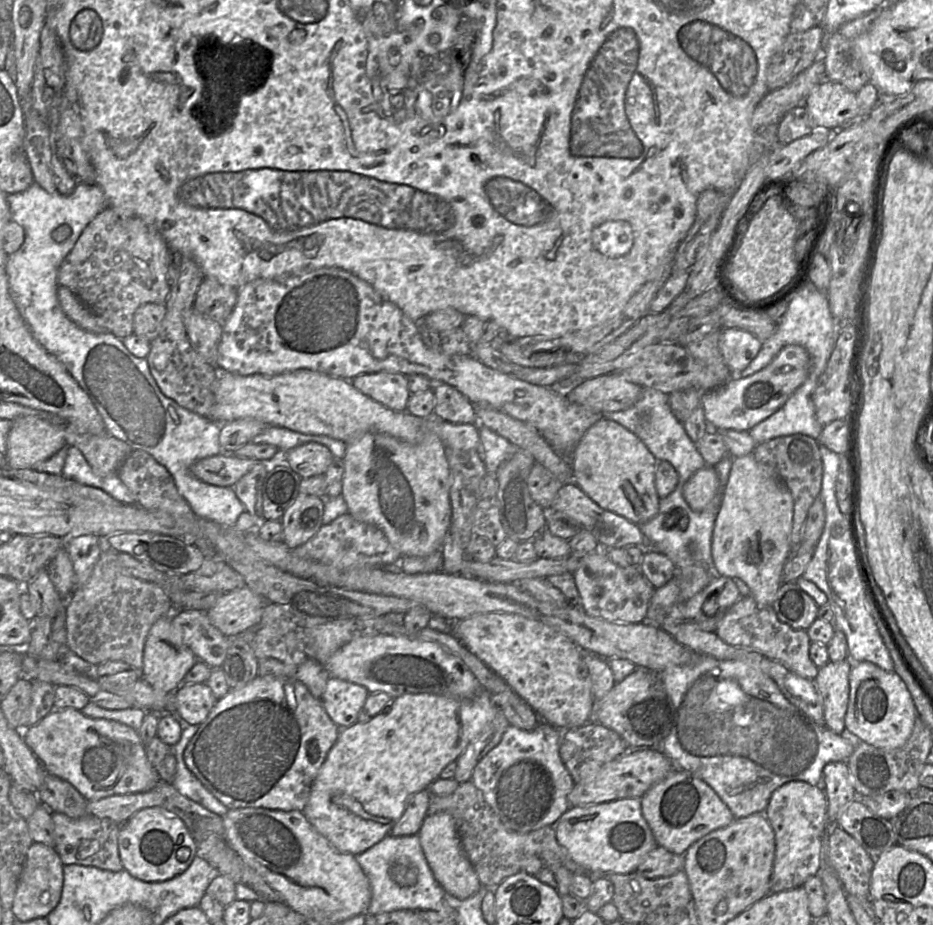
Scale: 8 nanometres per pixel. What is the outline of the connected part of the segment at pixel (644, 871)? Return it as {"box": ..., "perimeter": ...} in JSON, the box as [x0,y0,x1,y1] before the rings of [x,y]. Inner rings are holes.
{"box":[635,846,684,879],"perimeter":[[[657,846],[644,857],[635,872],[644,878],[656,879],[683,871],[684,864],[684,855],[678,855]]]}

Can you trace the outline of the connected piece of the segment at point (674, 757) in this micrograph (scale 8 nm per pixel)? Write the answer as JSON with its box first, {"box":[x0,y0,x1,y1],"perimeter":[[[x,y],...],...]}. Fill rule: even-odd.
{"box":[657,656,861,819],"perimeter":[[[698,656],[694,664],[668,667],[661,673],[663,687],[674,706],[674,725],[657,749],[662,751],[677,768],[683,769],[705,781],[728,806],[735,819],[745,818],[754,813],[764,813],[773,792],[792,781],[803,781],[814,786],[821,786],[823,769],[830,762],[847,761],[856,745],[861,741],[855,735],[845,731],[838,735],[825,725],[819,725],[787,700],[777,684],[758,666],[738,660],[719,660],[711,656]]]}

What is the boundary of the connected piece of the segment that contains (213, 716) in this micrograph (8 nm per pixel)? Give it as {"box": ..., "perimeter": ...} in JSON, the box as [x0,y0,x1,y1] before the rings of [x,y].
{"box":[184,675,340,811],"perimeter":[[[273,675],[257,676],[240,689],[230,689],[198,726],[184,750],[188,769],[228,809],[265,808],[302,811],[317,773],[335,744],[340,727],[299,680]]]}

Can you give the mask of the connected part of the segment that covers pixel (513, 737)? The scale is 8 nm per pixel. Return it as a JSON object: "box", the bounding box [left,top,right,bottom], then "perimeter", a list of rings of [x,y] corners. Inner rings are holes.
{"box":[471,720,574,834],"perimeter":[[[542,720],[531,731],[510,725],[500,742],[485,754],[473,769],[471,782],[481,791],[485,802],[506,829],[526,834],[544,826],[551,826],[571,807],[568,795],[574,782],[560,758],[561,738],[561,730]]]}

